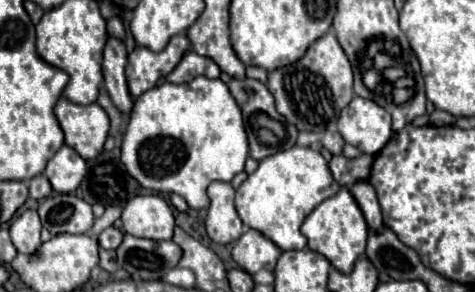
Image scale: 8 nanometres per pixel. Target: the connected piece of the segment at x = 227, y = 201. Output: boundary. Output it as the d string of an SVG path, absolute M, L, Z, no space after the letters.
M214 181L208 187L210 207L206 215L208 237L216 243L232 243L244 233L244 223L234 209L234 189L230 183Z

